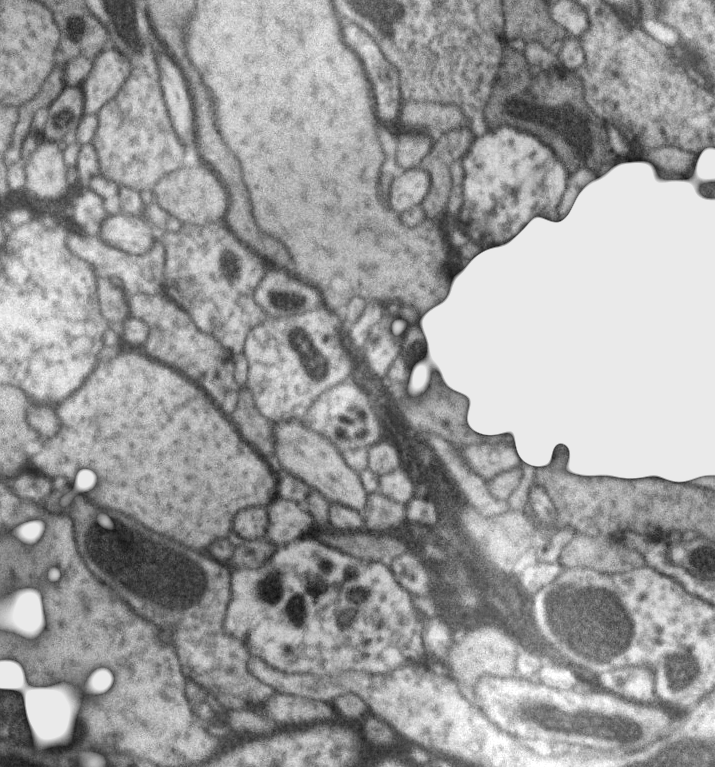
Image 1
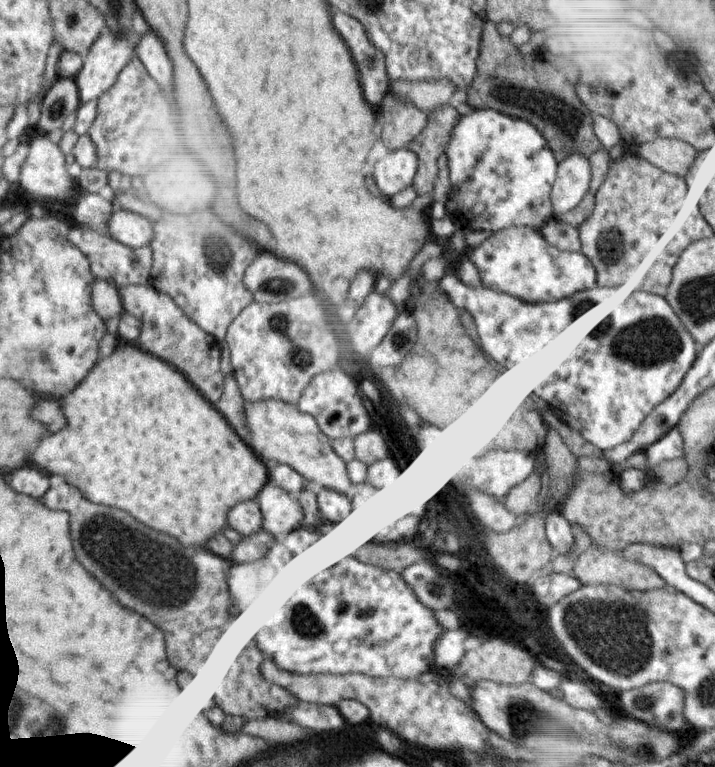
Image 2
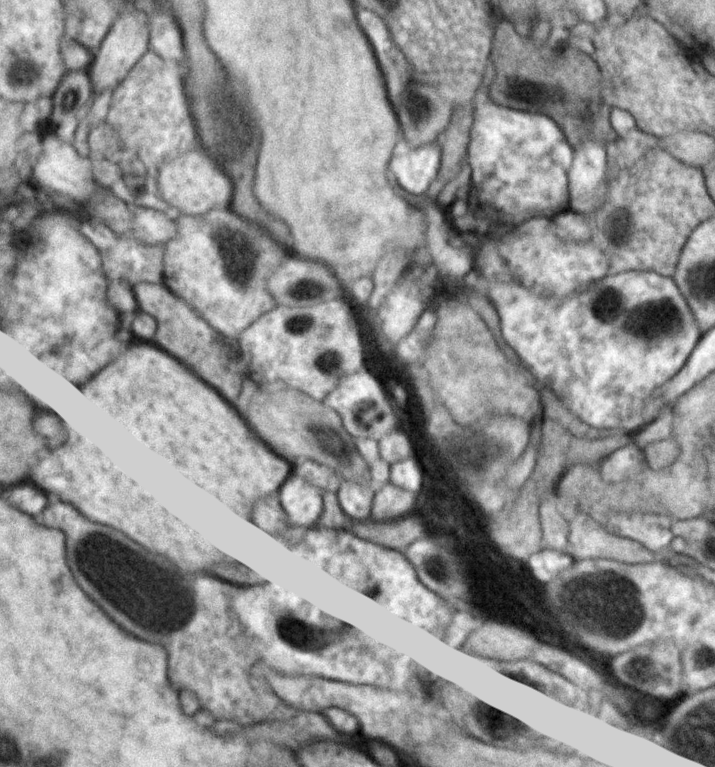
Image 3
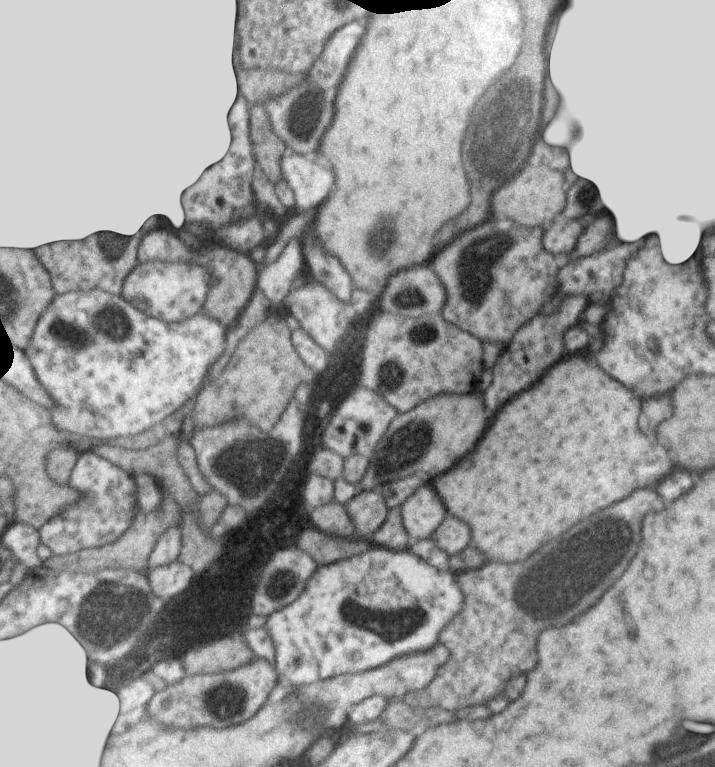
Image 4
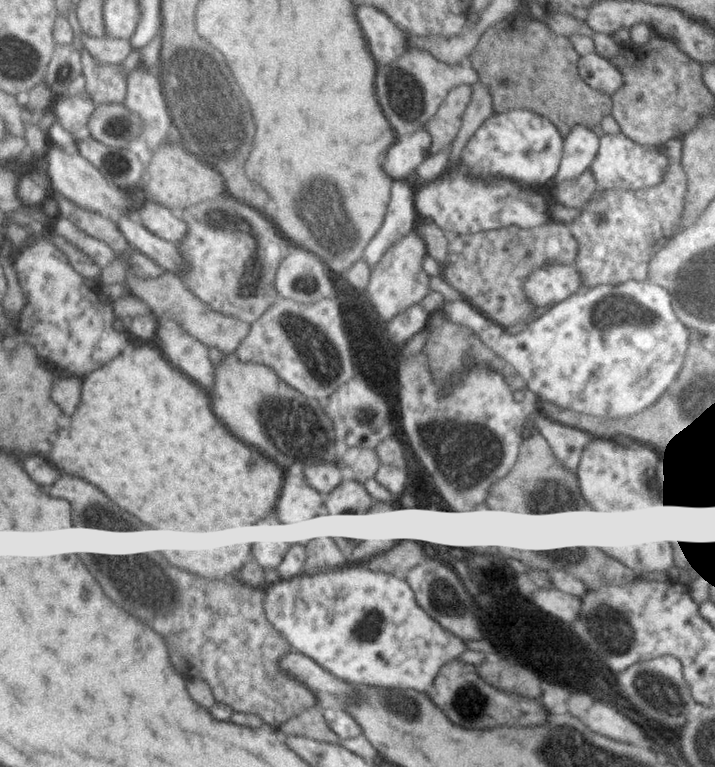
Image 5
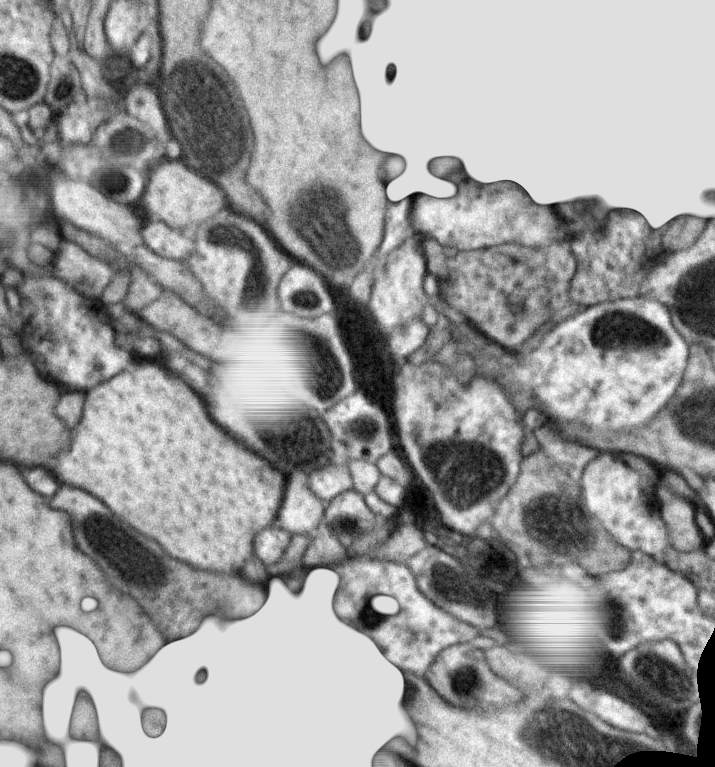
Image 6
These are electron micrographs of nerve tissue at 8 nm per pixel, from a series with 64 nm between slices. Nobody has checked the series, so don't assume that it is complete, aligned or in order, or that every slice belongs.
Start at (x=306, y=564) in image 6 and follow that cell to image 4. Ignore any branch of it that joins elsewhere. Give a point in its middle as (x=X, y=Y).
(x=392, y=535)

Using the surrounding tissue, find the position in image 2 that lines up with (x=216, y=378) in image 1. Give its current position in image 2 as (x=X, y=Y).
(x=205, y=367)

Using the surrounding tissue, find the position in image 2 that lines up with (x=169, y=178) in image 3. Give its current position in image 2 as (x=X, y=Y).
(x=153, y=182)

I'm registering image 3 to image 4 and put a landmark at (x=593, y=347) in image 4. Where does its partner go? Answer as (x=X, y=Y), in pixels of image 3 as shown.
(x=128, y=336)

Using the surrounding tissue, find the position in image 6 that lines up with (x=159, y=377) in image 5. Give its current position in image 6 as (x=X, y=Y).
(x=159, y=390)

